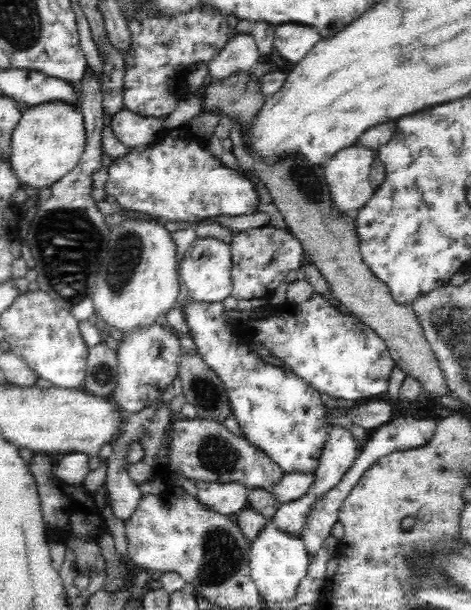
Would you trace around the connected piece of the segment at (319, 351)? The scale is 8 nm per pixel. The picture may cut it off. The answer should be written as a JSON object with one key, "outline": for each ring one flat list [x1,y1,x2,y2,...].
{"outline":[[314,293,310,300,306,302,296,304,285,302,284,308,280,308,272,318,268,317,268,320,262,320,258,322,257,320,252,319,252,328,254,328,254,335,252,335,252,343,262,342,269,352,272,352,273,356,280,358,286,366,290,366,290,372,294,373,295,376,299,376,305,383,310,384,312,388,315,388,321,394,328,394,332,398,342,398,342,400,352,400,357,404,364,403,364,400,367,398,372,398,373,396,380,396,382,392,386,392,389,387,389,382,391,379,392,369,395,367,395,362,389,354,388,347,382,338,378,337,378,334,374,332,369,326,366,326,360,319,356,318,352,313,344,314,337,309,336,306,333,306,333,303,328,301,328,295]]}

